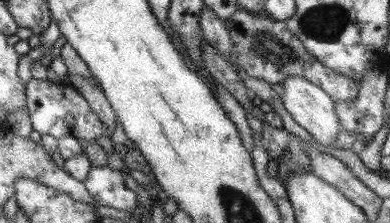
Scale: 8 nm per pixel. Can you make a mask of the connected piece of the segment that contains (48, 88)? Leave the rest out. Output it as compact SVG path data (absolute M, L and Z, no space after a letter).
M31 79L26 86L27 109L33 123L33 130L43 135L50 135L59 140L72 136L78 140L95 142L98 137L105 136L105 125L93 113L86 99L69 83Z

